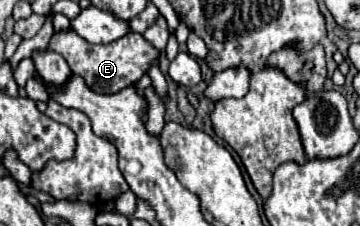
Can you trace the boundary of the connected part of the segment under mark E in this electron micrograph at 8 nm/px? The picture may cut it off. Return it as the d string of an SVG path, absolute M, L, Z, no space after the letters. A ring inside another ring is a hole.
M63 30L63 32L53 34L53 38L49 42L49 50L61 54L65 58L65 62L71 66L73 74L81 76L85 80L85 84L97 94L117 94L123 88L135 84L143 74L149 72L151 66L159 64L159 50L155 46L151 46L143 38L143 34L135 34L135 32L103 46L103 44L91 44L91 42L83 40L73 30Z

